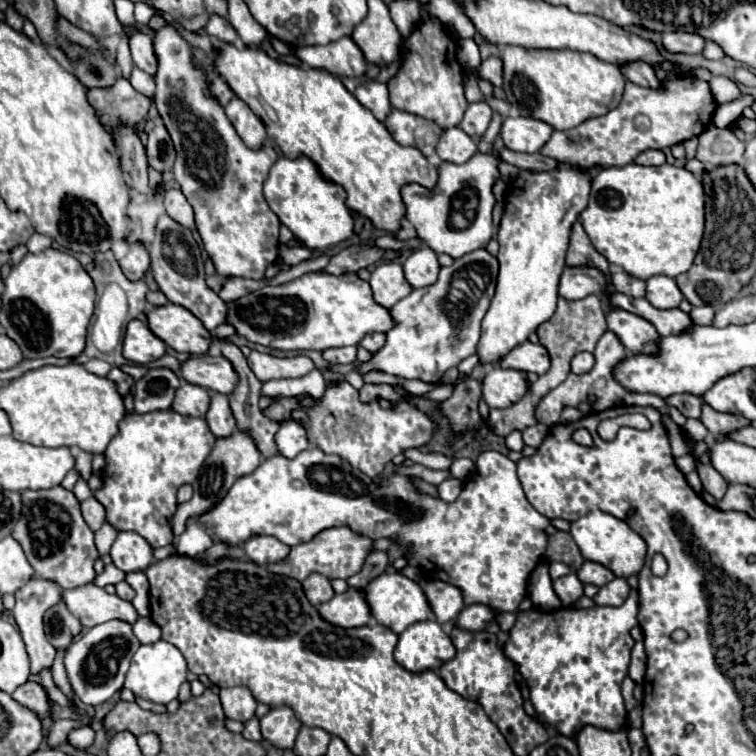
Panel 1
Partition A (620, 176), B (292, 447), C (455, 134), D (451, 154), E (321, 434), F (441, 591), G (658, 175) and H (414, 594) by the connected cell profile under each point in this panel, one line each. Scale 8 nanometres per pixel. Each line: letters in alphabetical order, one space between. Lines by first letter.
A G
B
C D
E
F
H

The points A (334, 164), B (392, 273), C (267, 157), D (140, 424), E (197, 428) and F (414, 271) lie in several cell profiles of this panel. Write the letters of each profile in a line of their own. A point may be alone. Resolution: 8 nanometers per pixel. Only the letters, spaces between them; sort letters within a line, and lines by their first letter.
A
B
C
D E
F

